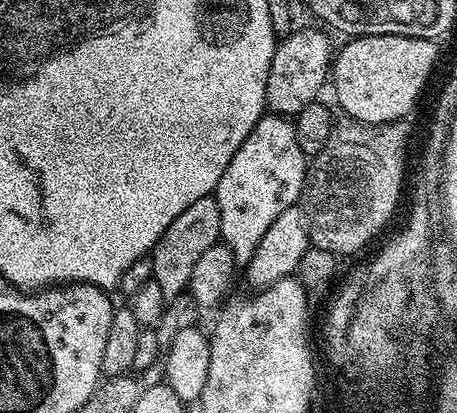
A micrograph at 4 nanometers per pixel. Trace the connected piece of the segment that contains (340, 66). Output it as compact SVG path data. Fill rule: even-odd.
M366 36L353 38L345 43L341 50L339 47L335 51L330 67L330 86L336 89L336 102L344 109L343 113L359 122L371 122L390 119L392 114L408 110L408 102L416 98L416 90L420 90L420 82L424 82L424 74L428 74L428 66L432 66L432 46L428 46L428 39L410 36Z

